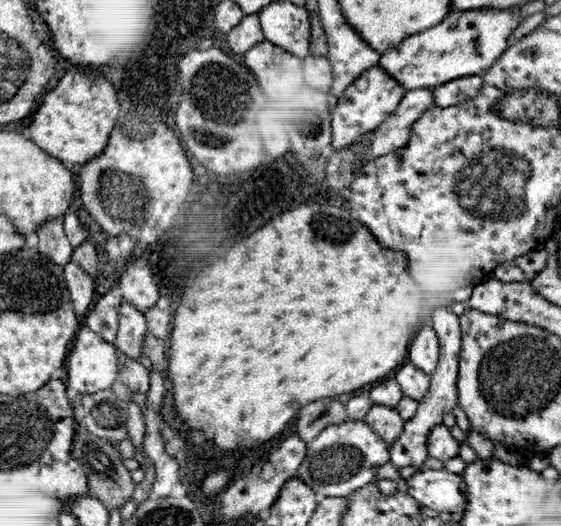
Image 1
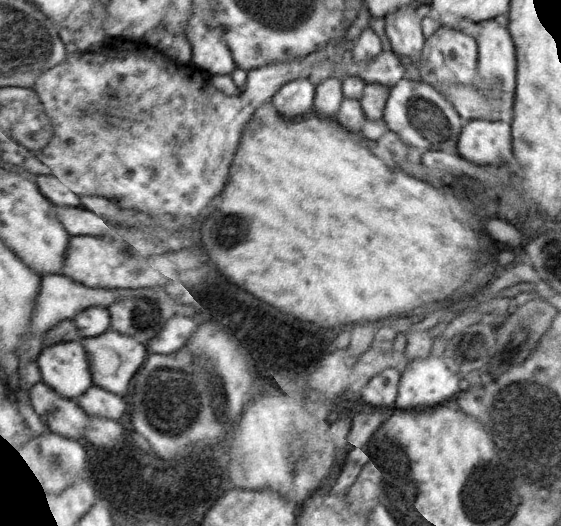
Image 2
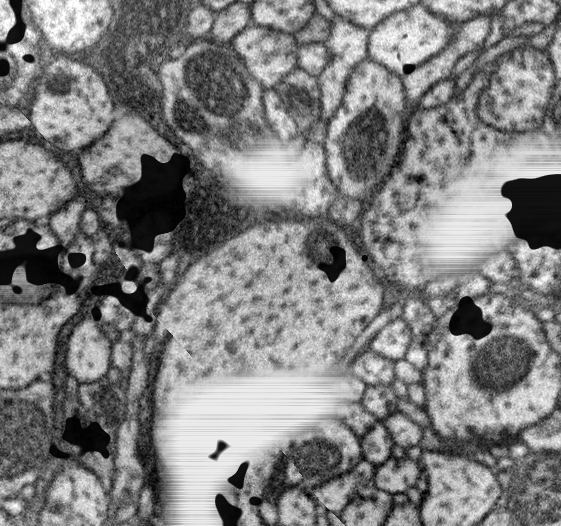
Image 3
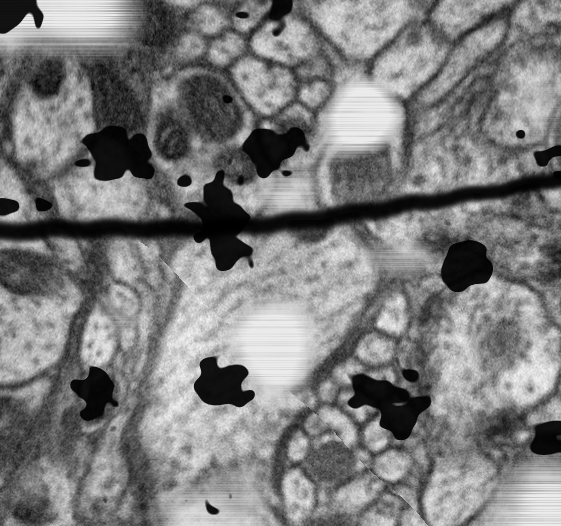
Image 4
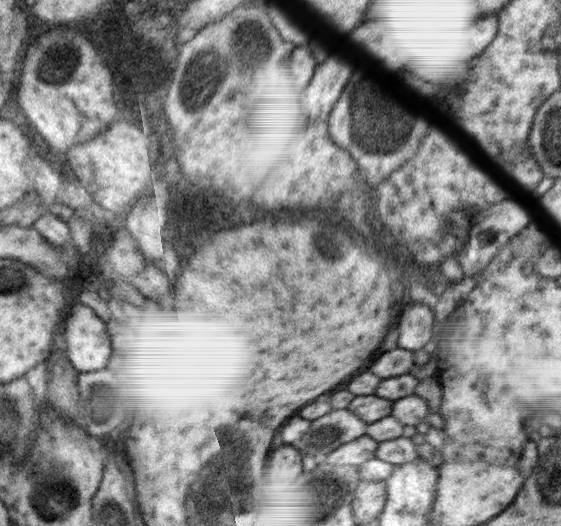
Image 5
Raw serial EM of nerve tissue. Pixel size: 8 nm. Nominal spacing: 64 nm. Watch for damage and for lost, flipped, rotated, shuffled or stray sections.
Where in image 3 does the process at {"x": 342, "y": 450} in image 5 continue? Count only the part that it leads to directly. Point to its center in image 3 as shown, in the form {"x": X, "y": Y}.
{"x": 331, "y": 497}

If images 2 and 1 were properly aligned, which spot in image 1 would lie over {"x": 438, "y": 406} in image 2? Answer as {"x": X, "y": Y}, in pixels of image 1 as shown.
{"x": 62, "y": 361}

